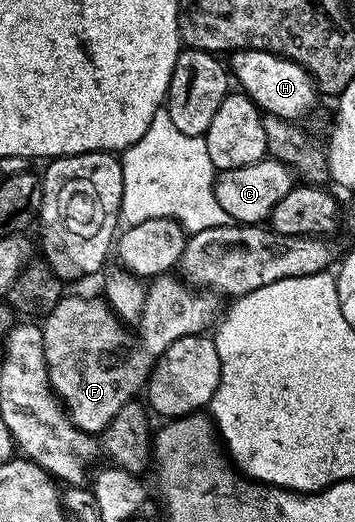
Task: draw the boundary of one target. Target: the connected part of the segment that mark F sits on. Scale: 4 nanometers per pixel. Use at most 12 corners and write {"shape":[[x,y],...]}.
{"shape":[[148,283],[138,342],[100,297],[44,315],[49,384],[100,435],[214,299]]}

